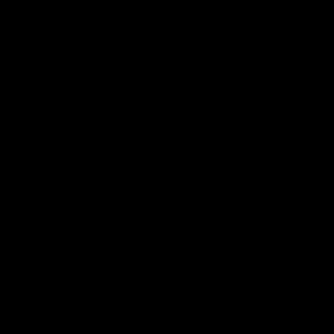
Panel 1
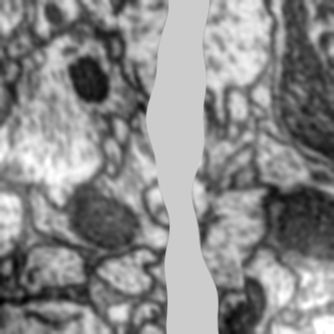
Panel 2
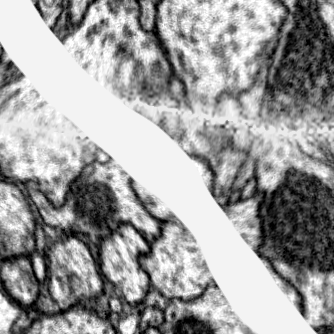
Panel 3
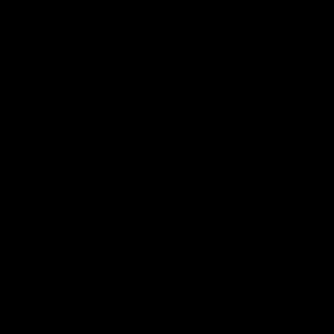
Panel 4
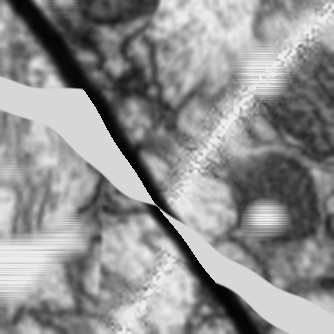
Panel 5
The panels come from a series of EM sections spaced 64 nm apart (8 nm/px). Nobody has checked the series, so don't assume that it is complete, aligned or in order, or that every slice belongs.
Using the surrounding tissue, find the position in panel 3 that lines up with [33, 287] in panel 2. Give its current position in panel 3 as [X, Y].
[68, 304]

